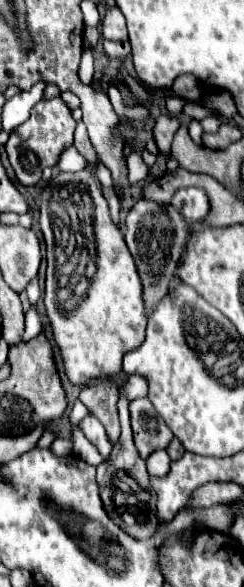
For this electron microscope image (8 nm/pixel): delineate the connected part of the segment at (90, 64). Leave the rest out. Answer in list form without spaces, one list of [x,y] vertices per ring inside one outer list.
[[[90,49],[82,53],[78,75],[84,84],[91,85],[94,78],[94,58]]]

